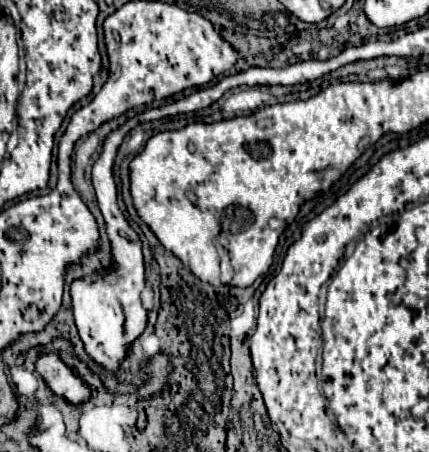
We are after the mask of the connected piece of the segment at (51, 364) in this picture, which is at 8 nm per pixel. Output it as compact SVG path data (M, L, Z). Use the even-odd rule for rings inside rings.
M44 353L38 355L36 371L44 379L46 387L56 395L66 399L72 405L82 405L92 397L90 385L78 377L62 359L58 353Z

